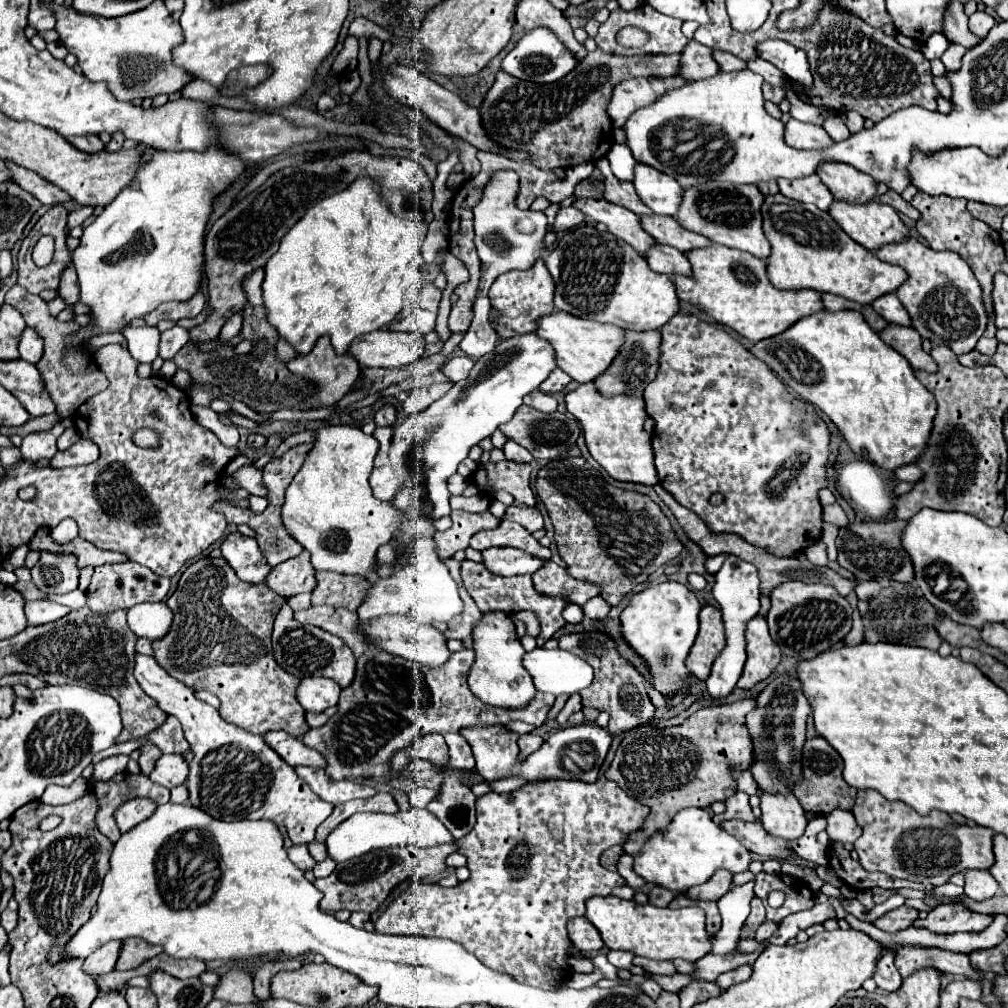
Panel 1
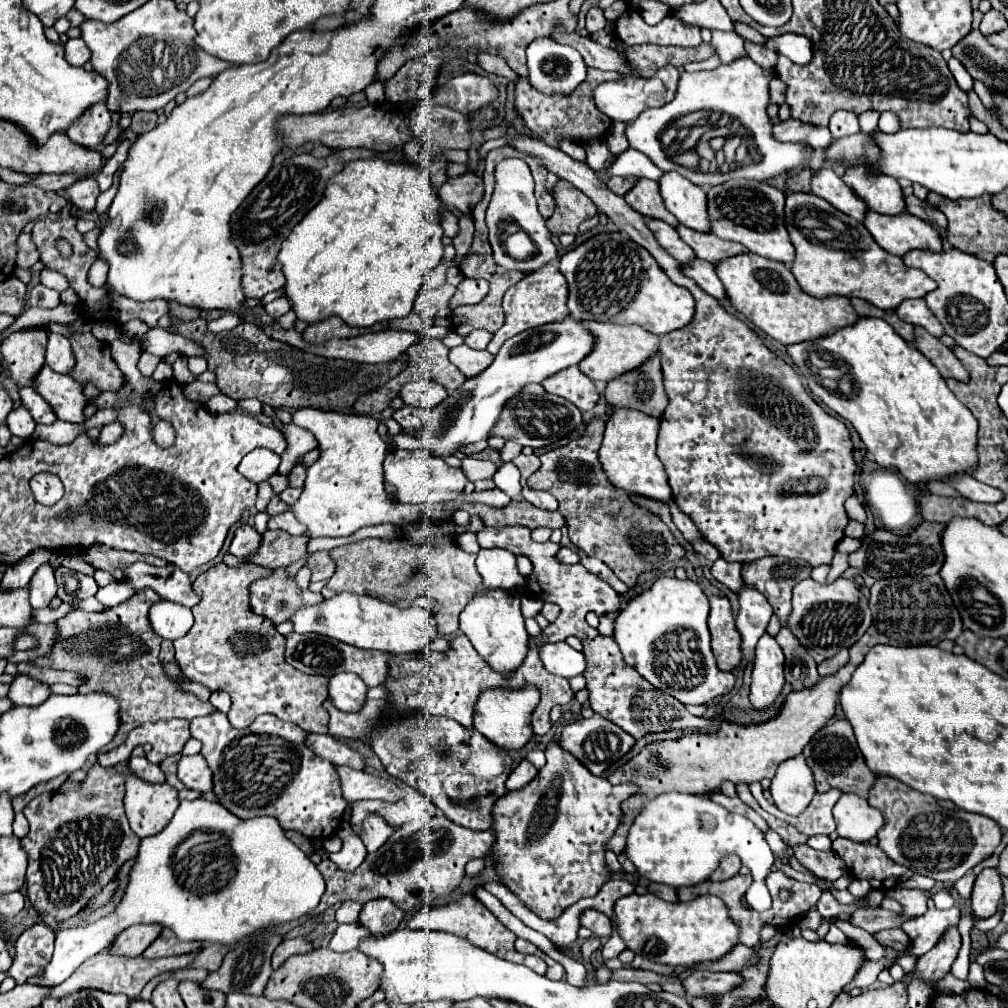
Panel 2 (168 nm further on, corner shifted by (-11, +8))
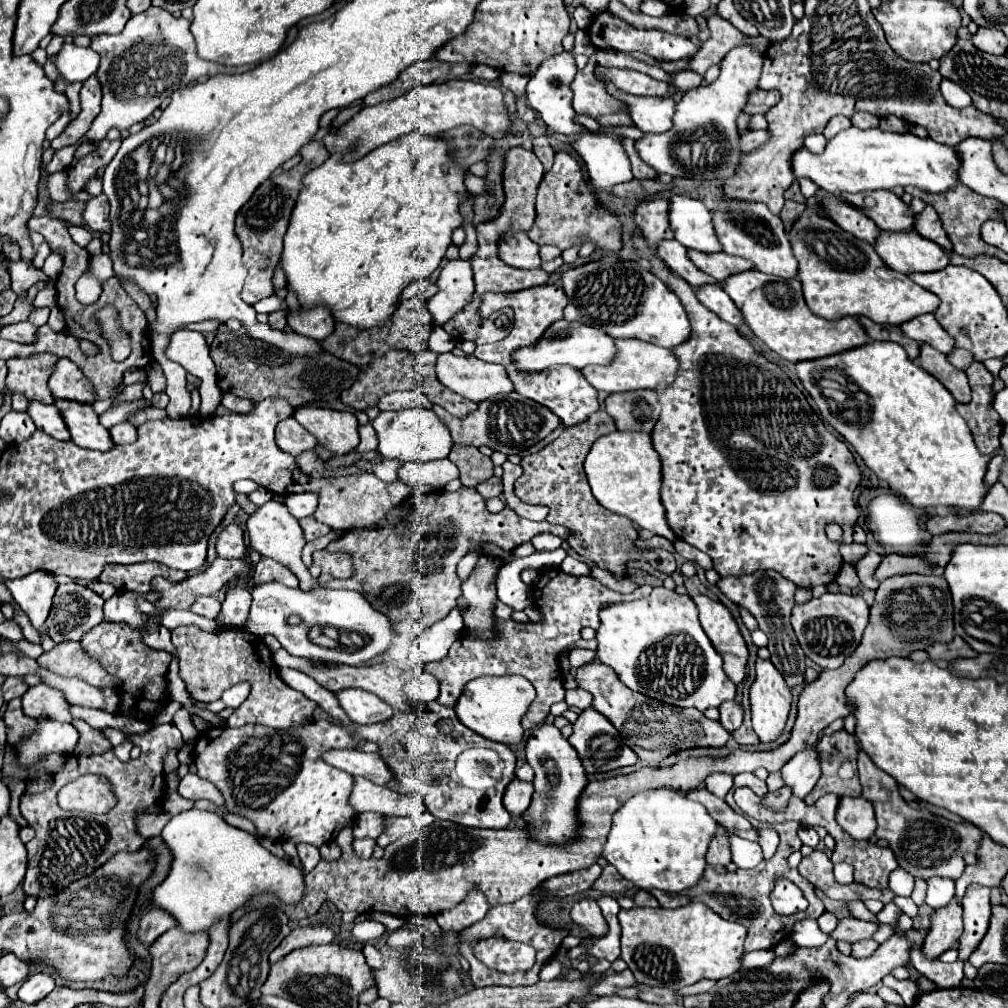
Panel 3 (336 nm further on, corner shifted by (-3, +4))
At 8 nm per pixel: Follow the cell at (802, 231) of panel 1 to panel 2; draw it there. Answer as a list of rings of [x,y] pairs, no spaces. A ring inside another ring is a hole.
[[[788,193],[786,195],[786,229],[790,233],[792,245],[796,245],[796,259],[792,263],[792,273],[798,279],[800,287],[812,295],[812,297],[832,297],[832,295],[840,295],[840,297],[860,297],[872,305],[876,305],[878,309],[896,309],[896,305],[900,305],[900,301],[906,299],[922,299],[924,295],[928,295],[930,291],[936,289],[936,281],[932,281],[924,271],[920,269],[906,267],[901,257],[896,255],[888,255],[884,249],[880,249],[880,245],[876,245],[876,241],[872,239],[872,235],[868,233],[868,229],[854,221],[852,217],[844,215],[842,211],[834,209],[828,201],[812,195],[812,193]]]

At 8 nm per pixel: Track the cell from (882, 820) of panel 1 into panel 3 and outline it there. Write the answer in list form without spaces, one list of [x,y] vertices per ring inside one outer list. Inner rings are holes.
[[[862,751],[858,755],[858,775],[862,783],[862,797],[868,799],[876,811],[876,837],[888,841],[888,847],[892,849],[900,869],[908,871],[912,877],[922,879],[930,879],[934,875],[958,879],[964,873],[964,853],[978,853],[984,837],[984,833],[976,825],[954,823],[944,817],[940,817],[938,821],[938,815],[910,807],[902,799],[898,783],[888,777],[888,773],[878,769]]]

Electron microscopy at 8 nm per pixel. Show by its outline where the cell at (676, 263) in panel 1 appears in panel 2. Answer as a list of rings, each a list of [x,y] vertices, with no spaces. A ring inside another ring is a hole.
[[[694,259],[690,265],[682,267],[684,275],[688,275],[690,279],[694,279],[708,295],[712,295],[714,299],[726,299],[724,293],[724,285],[716,275],[716,269],[712,265],[708,265],[708,261],[702,259]]]

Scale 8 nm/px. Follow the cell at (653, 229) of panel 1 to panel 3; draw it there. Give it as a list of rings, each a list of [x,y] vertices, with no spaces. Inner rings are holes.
[[[688,249],[688,257],[692,259],[692,263],[700,271],[714,277],[716,281],[724,281],[724,277],[730,277],[732,273],[752,269],[752,261],[738,257],[738,255],[728,255],[724,251],[720,251],[720,253],[700,253],[696,249]]]

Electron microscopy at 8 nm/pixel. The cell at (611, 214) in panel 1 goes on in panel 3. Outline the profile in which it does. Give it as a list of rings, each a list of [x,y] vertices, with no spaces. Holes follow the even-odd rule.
[[[662,239],[656,247],[656,255],[684,281],[688,281],[692,287],[700,287],[704,283],[718,283],[714,279],[710,279],[706,273],[700,273],[700,269],[696,269],[696,265],[692,265],[692,261],[686,255],[686,247],[680,245],[676,239]]]

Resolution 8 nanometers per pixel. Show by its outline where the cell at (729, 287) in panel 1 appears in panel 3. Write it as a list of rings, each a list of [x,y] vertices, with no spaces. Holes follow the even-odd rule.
[[[750,269],[728,277],[722,287],[742,311],[744,321],[754,331],[754,335],[786,361],[796,363],[826,357],[832,353],[848,351],[852,347],[860,347],[868,341],[862,325],[850,315],[836,321],[814,315],[802,297],[802,287],[798,279],[782,279],[776,275],[766,275],[758,269]]]

